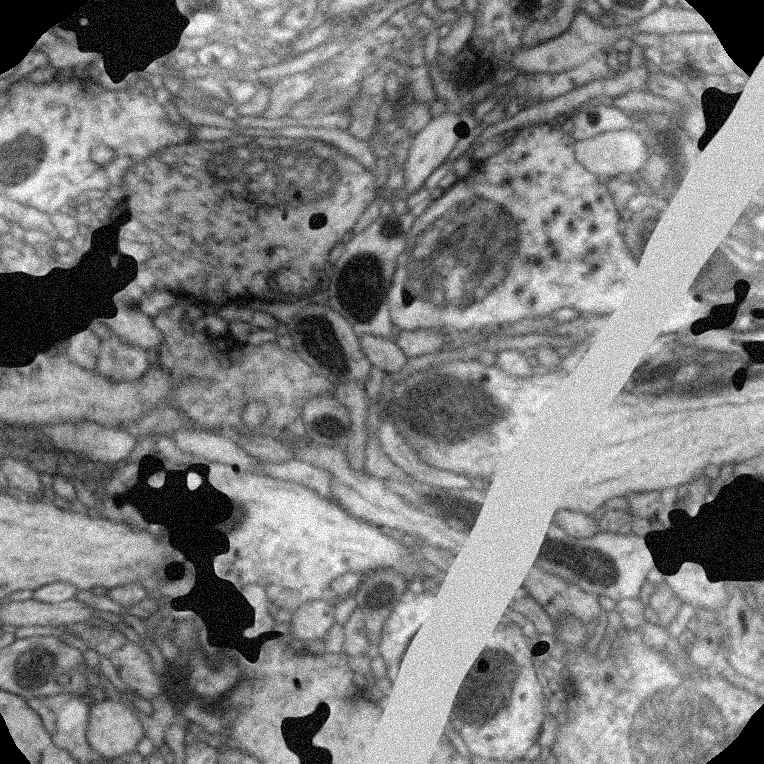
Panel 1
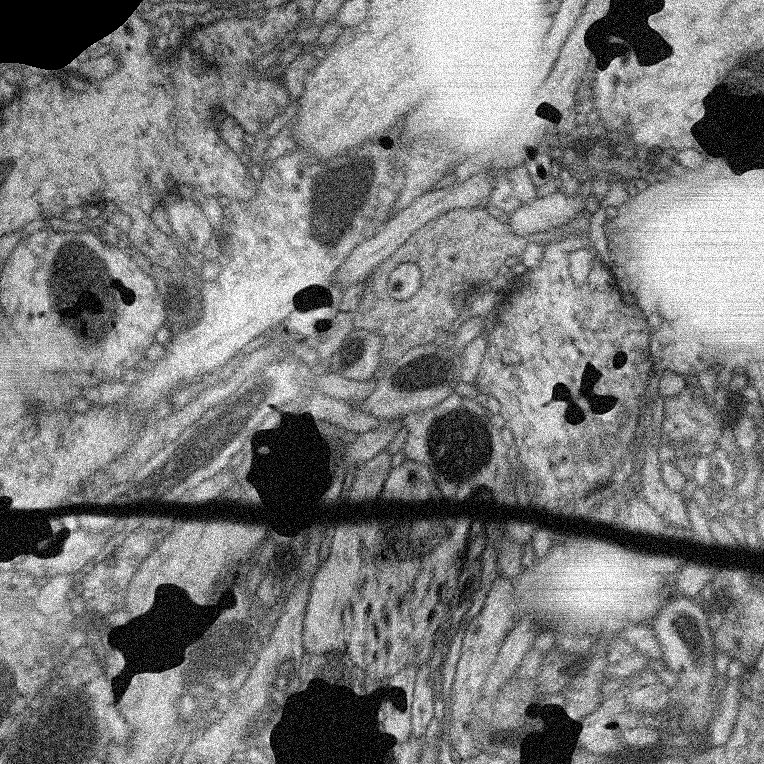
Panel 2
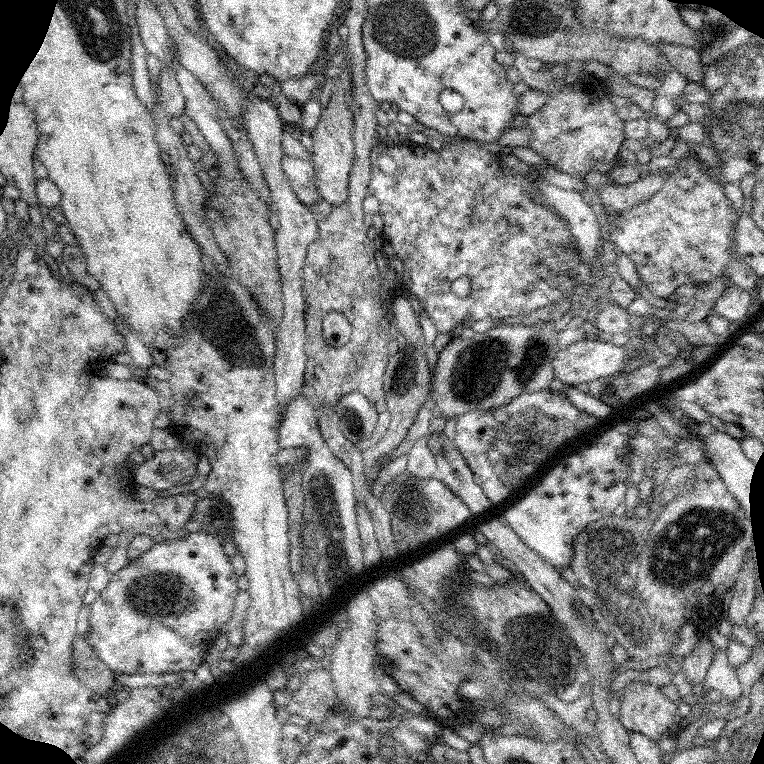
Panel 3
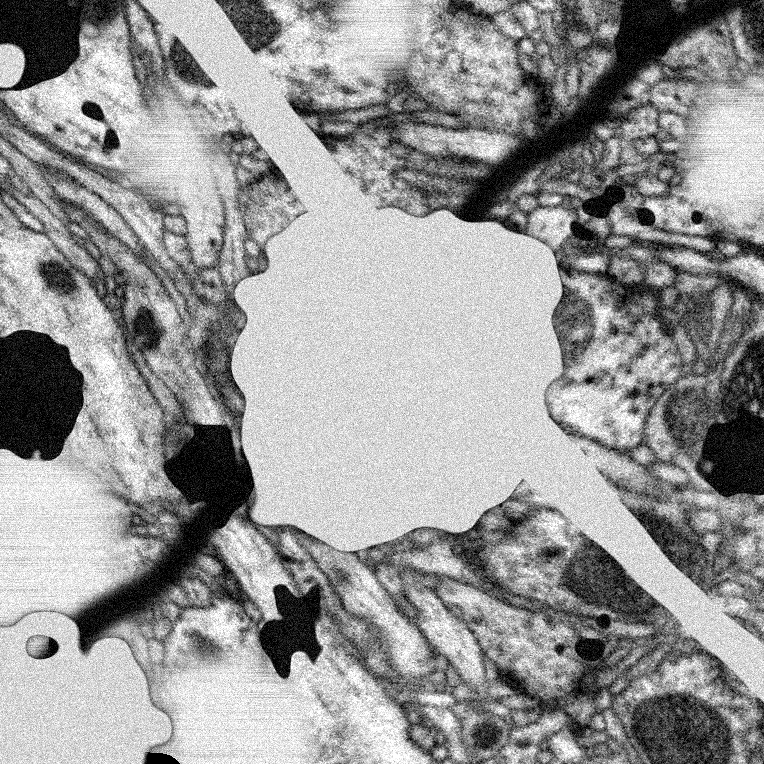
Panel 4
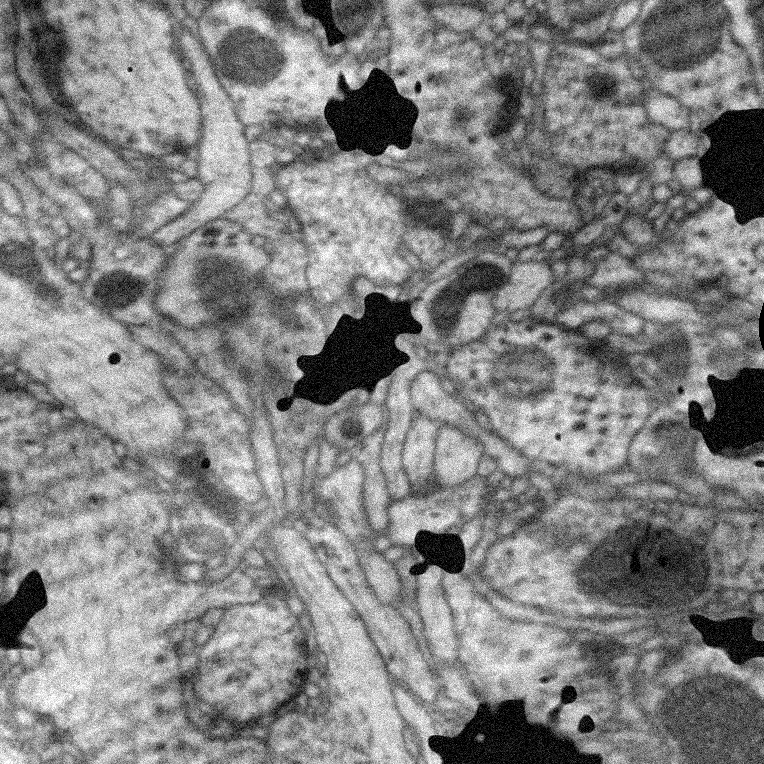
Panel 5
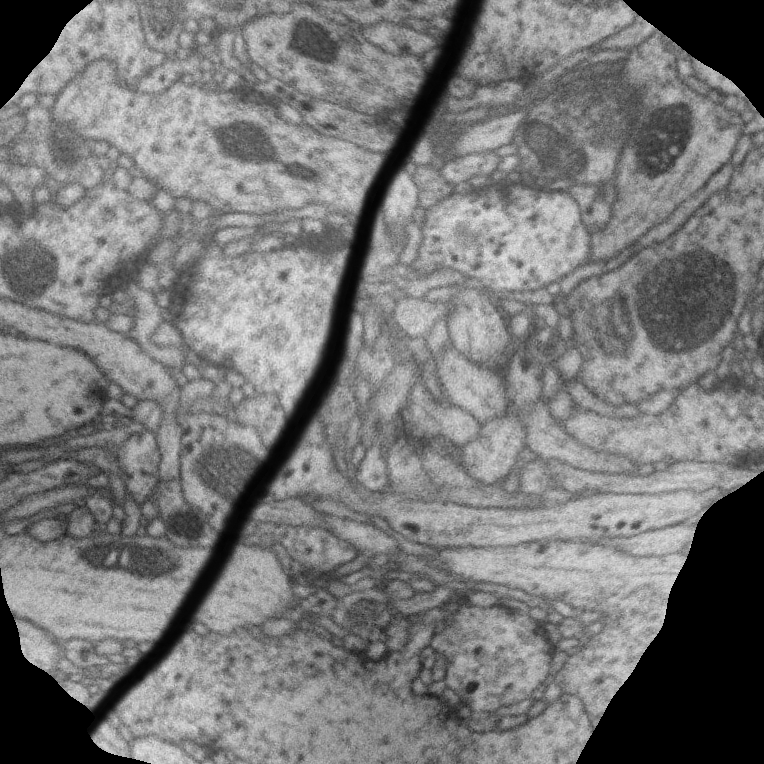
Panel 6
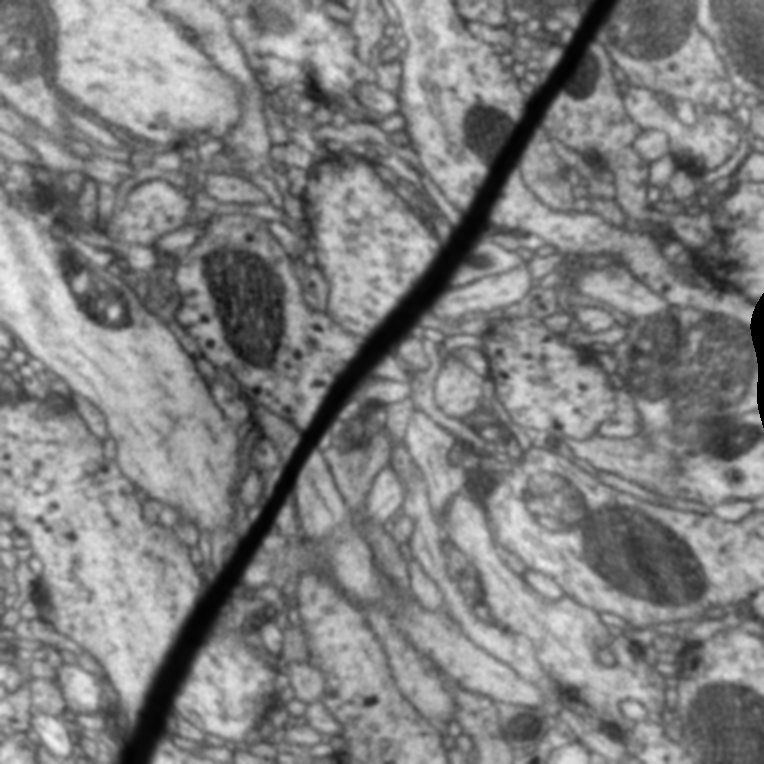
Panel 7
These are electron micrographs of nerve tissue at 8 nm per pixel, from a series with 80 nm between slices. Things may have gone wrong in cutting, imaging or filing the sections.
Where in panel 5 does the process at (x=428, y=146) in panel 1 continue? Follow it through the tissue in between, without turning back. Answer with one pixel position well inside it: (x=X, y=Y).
(x=527, y=282)

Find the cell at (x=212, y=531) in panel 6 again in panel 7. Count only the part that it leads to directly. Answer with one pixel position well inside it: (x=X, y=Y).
(x=165, y=300)

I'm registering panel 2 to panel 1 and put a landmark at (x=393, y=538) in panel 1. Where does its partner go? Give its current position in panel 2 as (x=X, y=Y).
(x=226, y=351)

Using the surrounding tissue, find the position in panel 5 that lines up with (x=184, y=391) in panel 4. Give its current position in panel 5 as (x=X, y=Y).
(x=172, y=325)

